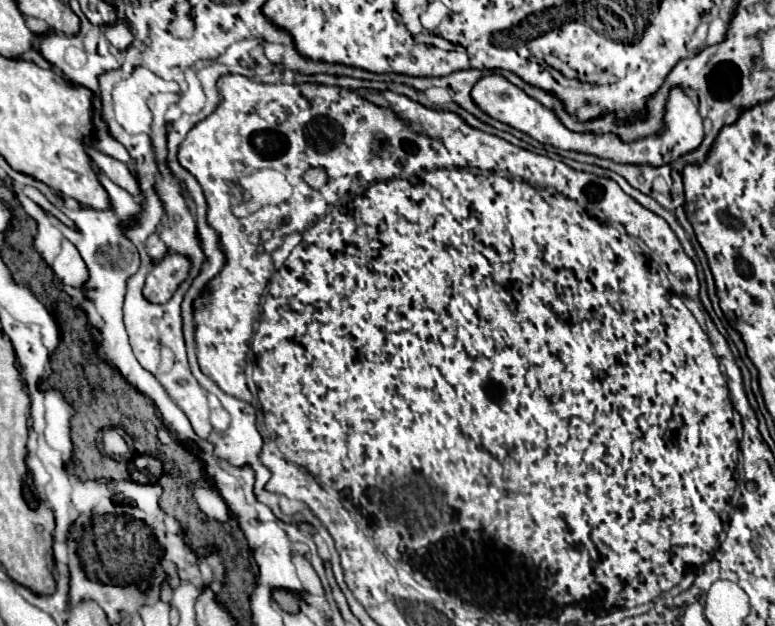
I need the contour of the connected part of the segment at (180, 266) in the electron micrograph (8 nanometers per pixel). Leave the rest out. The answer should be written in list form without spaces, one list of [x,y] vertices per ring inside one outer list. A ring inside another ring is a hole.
[[[168,254],[160,264],[152,268],[152,272],[146,276],[144,284],[144,298],[154,304],[164,304],[172,298],[180,282],[186,280],[190,270],[188,258],[180,258],[180,254]]]

